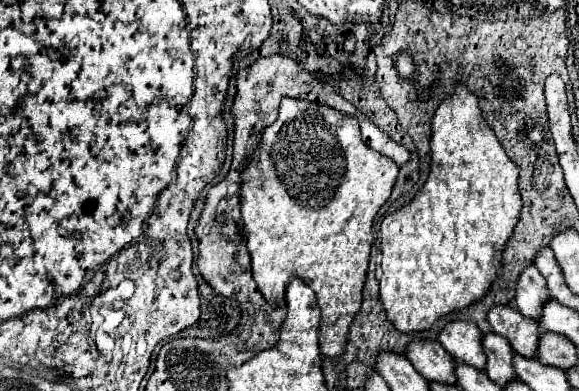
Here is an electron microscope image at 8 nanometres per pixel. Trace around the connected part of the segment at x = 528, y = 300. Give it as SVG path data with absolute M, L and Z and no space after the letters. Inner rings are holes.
M527 265L521 271L521 275L517 279L517 287L515 287L517 309L523 315L535 319L541 313L541 305L549 299L551 299L549 293L545 293L545 279L535 269L535 265Z

